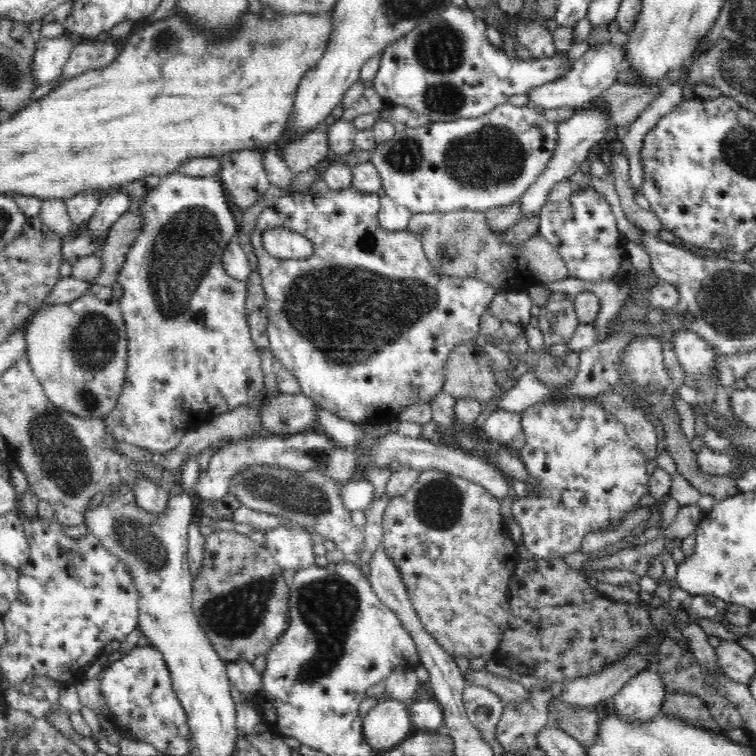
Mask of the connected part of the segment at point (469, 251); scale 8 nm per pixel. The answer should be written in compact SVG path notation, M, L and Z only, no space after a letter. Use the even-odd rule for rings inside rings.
M458 209L443 213L414 213L408 229L419 236L423 251L438 274L475 276L492 285L496 291L517 290L530 286L530 282L544 284L570 277L563 258L540 232L514 247L504 241L503 232L490 229L484 211ZM518 274L526 278L526 285L518 280Z

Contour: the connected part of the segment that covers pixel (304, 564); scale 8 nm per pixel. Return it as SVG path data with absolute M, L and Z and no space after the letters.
M279 525L262 534L266 539L263 548L272 554L280 569L298 571L315 565L314 543L305 528L298 525L292 528Z

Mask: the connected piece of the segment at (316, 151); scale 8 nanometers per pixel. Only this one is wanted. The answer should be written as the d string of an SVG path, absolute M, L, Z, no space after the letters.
M319 127L306 133L302 138L284 146L280 155L295 174L306 173L327 159L330 150L326 128Z

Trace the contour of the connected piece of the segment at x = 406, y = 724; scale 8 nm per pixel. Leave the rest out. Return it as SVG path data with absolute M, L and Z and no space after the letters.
M396 699L379 701L363 718L365 742L376 755L396 747L412 734L414 726L407 703Z

